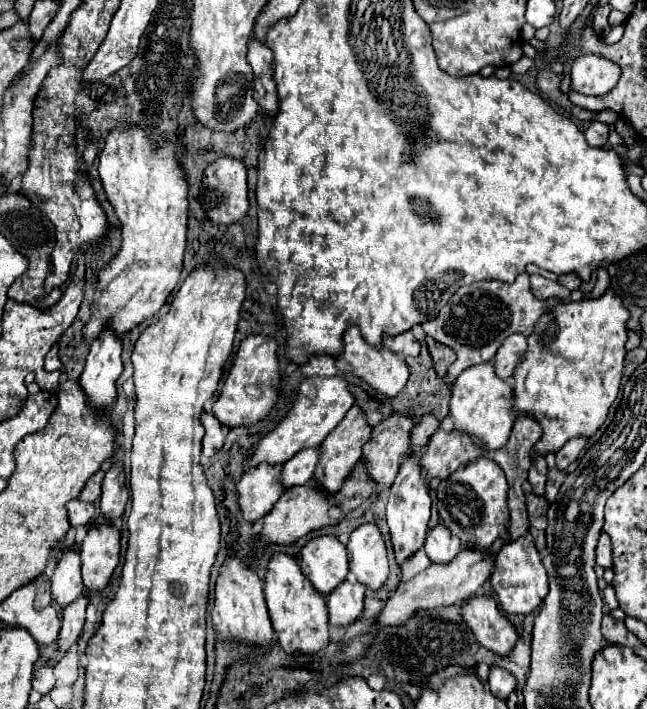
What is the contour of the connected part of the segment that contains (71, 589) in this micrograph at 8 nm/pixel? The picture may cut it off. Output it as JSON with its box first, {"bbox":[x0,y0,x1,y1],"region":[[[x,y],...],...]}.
{"bbox":[51,546,83,608],"region":[[[77,546],[65,548],[65,554],[59,556],[57,566],[53,570],[53,576],[51,576],[51,590],[53,590],[55,602],[61,608],[71,604],[83,592],[81,558],[79,558]]]}

